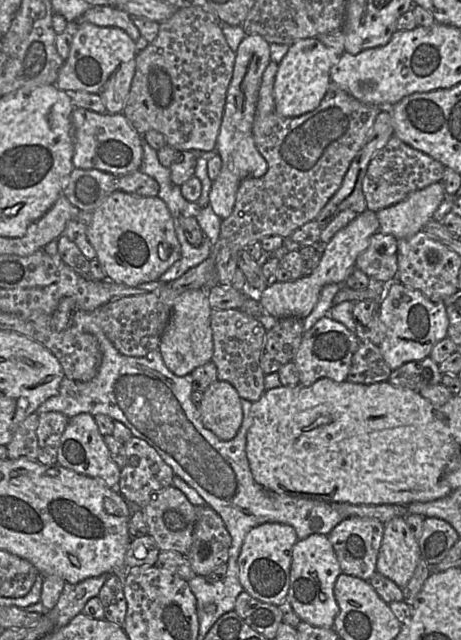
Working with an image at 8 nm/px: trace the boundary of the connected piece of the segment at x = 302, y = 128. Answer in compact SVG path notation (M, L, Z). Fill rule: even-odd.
M271 60L262 75L252 127L255 146L268 164L267 172L261 177L248 177L240 183L233 211L222 220L219 240L214 245L216 279L218 285L223 287L232 286L232 280L238 268L239 251L268 236L278 235L287 238L302 225L316 220L320 211L340 188L352 160L365 145L377 115L382 109L387 109L387 107L362 103L331 81L316 109L298 117L283 117L278 114L274 100L277 70L278 63Z

